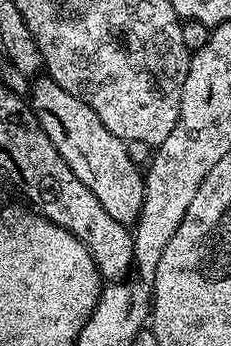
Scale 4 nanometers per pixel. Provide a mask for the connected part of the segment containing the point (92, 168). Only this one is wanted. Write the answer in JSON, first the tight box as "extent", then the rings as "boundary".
{"extent":[31,77,145,227],"boundary":[[[38,77],[31,87],[32,94],[33,115],[39,120],[43,132],[47,132],[51,144],[55,144],[59,156],[67,160],[67,168],[71,168],[71,172],[75,172],[75,176],[95,192],[95,200],[103,204],[110,216],[132,227],[143,208],[145,179],[131,156],[127,156],[125,143],[103,128],[103,120],[99,120],[99,116],[95,116],[93,109],[83,104],[79,96],[71,96],[71,92],[59,88],[52,78]]]}

